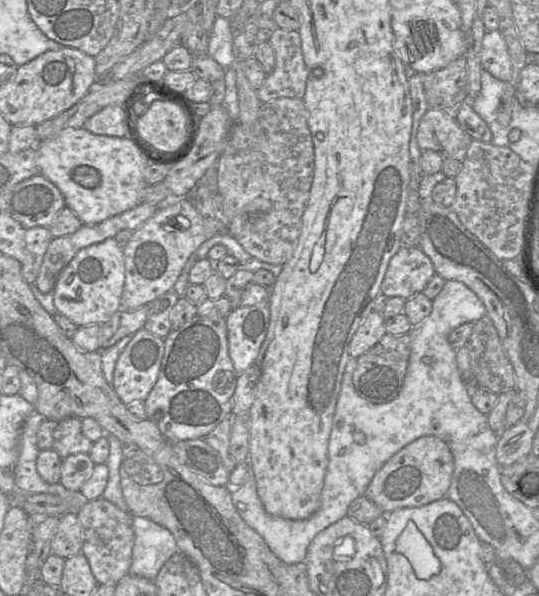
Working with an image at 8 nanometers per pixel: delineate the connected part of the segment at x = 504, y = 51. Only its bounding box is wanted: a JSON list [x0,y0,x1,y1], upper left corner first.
[481,30,512,82]

